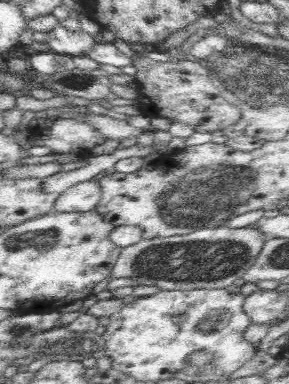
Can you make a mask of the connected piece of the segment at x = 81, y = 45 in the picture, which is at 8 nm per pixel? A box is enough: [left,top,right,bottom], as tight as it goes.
[46,24,94,57]

